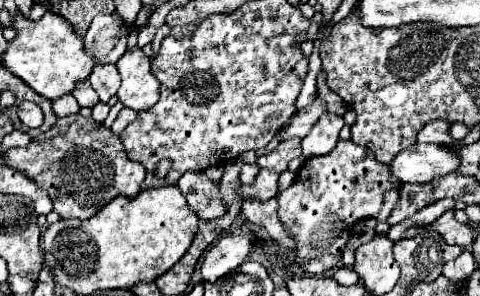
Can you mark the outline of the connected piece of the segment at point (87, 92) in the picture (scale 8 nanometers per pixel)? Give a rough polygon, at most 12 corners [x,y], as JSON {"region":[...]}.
{"region":[[78,82],[72,96],[94,108],[100,100],[90,82]]}

